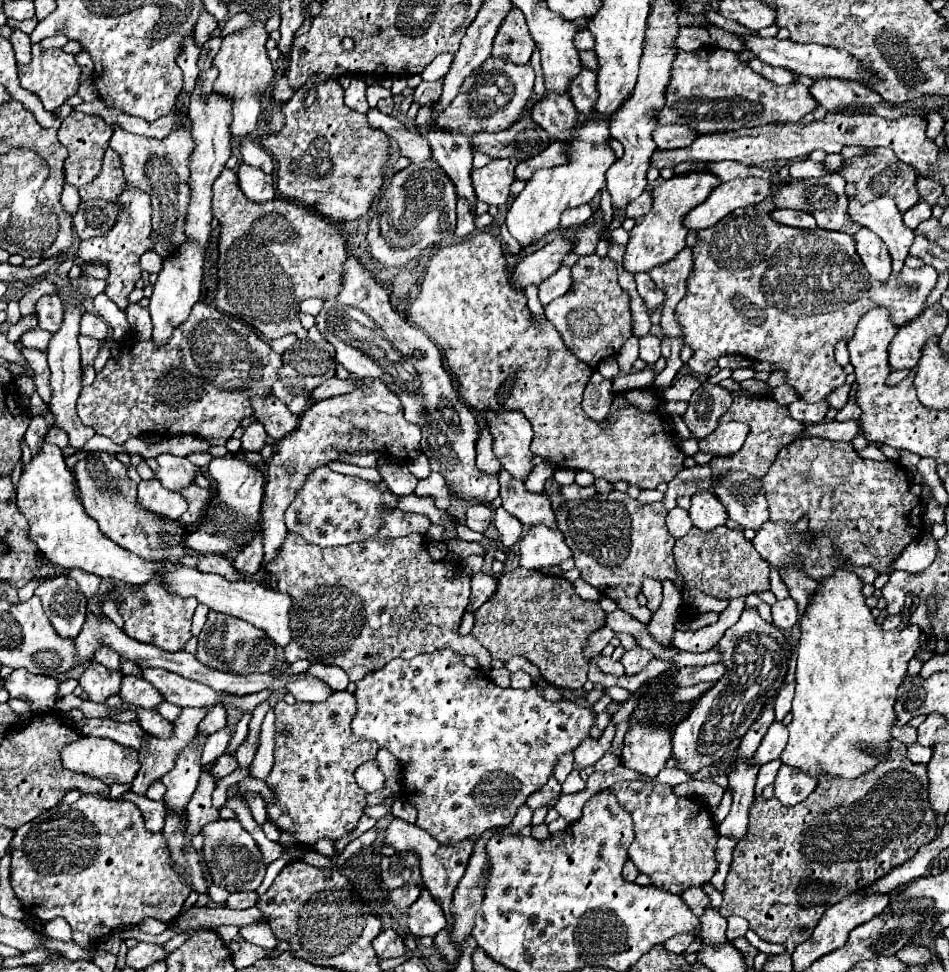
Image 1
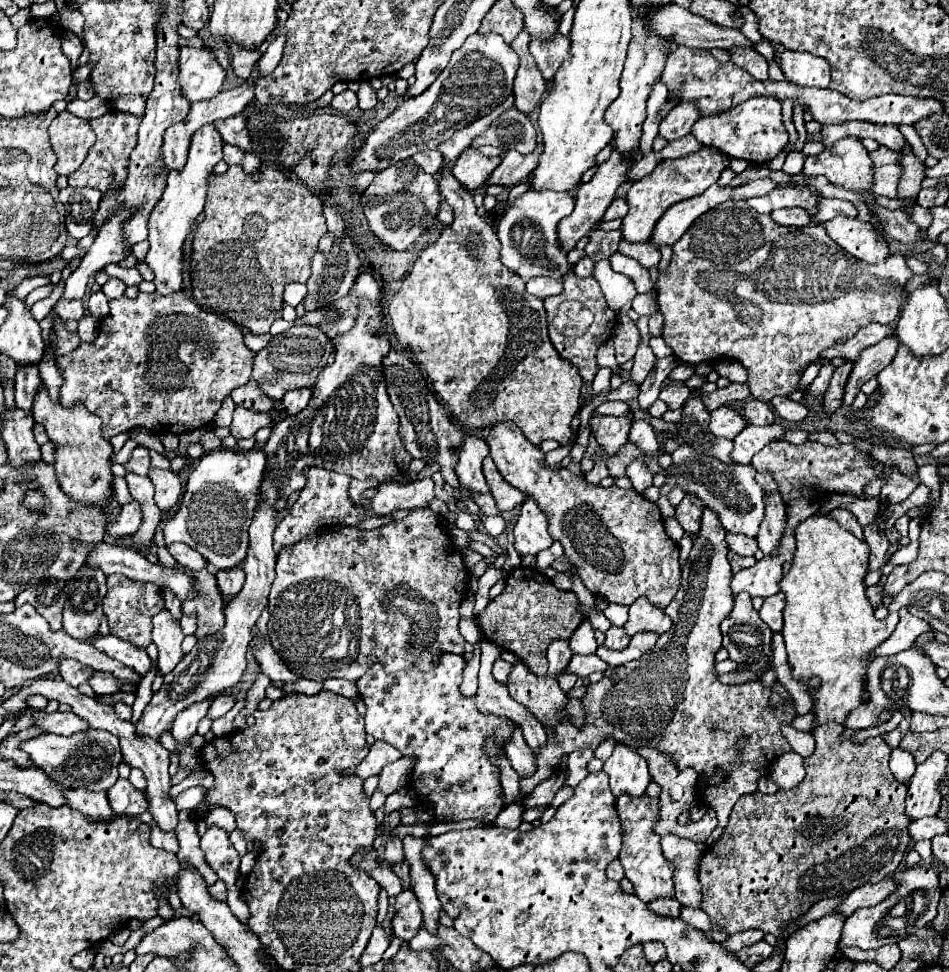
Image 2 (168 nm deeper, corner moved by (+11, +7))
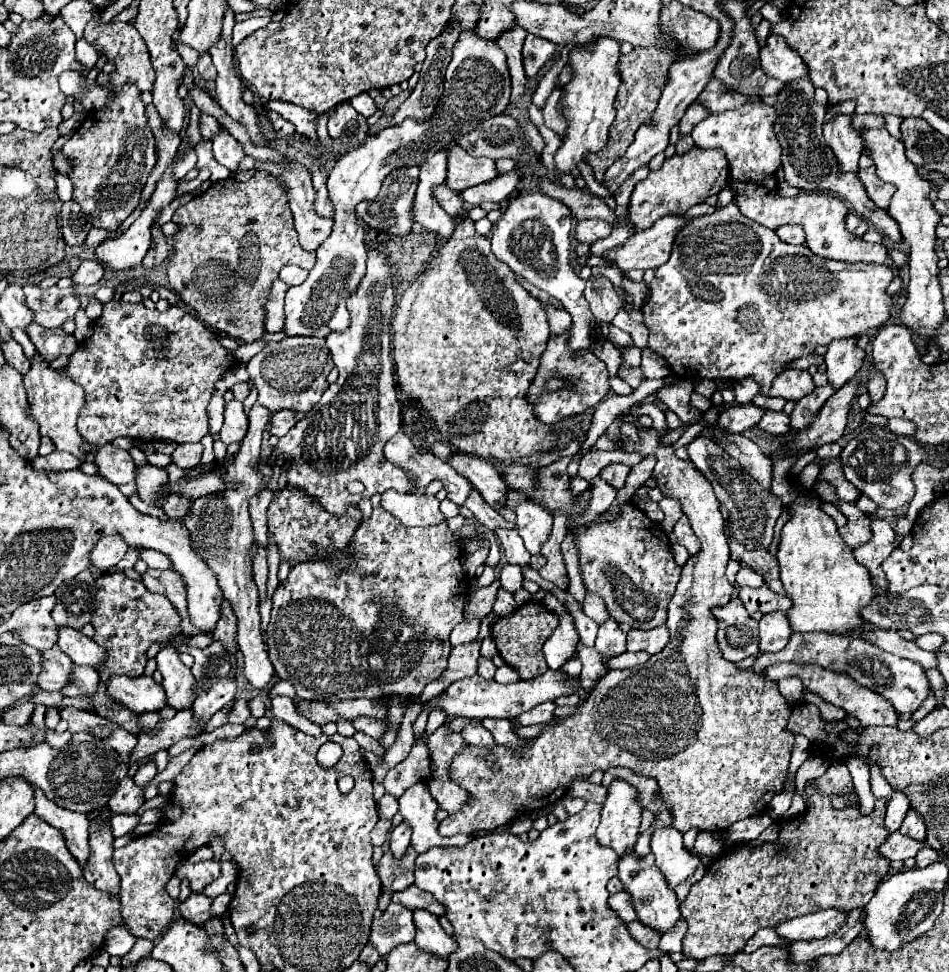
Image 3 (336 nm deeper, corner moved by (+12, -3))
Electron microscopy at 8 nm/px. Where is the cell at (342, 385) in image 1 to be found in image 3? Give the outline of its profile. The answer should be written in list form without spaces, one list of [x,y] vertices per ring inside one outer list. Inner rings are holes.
[[[279,411],[277,415],[271,417],[271,427],[269,427],[269,433],[275,435],[275,437],[283,437],[289,433],[289,429],[301,421],[305,415],[303,413],[295,413],[295,411]]]

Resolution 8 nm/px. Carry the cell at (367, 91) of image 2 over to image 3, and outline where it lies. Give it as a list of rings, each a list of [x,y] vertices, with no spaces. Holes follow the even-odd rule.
[[[361,93],[359,97],[353,97],[349,103],[351,103],[351,107],[353,107],[359,115],[363,115],[365,119],[367,119],[367,117],[371,117],[371,115],[377,111],[377,107],[375,107],[373,99],[371,99],[367,93]]]

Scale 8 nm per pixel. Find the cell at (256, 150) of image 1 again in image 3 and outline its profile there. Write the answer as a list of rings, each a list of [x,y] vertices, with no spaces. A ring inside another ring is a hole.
[[[201,113],[201,117],[199,117],[199,131],[201,131],[201,135],[205,139],[213,139],[213,135],[219,133],[219,129],[221,127],[219,127],[219,123],[217,123],[215,117],[211,117],[207,113]]]

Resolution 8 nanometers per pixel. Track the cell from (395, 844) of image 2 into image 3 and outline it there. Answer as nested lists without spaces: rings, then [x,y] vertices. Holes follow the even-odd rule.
[[[403,821],[403,823],[399,823],[399,825],[391,831],[389,847],[391,847],[393,855],[399,859],[399,857],[407,851],[409,843],[411,843],[411,825],[409,825],[407,821]]]

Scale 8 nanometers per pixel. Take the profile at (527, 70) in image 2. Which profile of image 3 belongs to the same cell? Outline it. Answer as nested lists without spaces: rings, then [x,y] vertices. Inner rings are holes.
[[[511,27],[511,31],[503,31],[503,35],[495,39],[495,43],[499,43],[501,51],[507,55],[507,67],[513,81],[513,91],[511,91],[513,103],[525,93],[525,83],[527,83],[527,75],[523,71],[523,57],[521,57],[525,35],[527,31],[523,31],[523,27]]]

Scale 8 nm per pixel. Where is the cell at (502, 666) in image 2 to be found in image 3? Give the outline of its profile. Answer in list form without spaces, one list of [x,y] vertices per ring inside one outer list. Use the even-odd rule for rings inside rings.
[[[479,657],[477,673],[479,673],[483,679],[493,679],[493,675],[495,675],[495,665],[493,665],[493,661],[487,659],[487,657]]]

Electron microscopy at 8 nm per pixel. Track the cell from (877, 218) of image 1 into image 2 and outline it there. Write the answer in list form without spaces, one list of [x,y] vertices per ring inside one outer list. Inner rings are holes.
[[[846,137],[846,139],[840,139],[836,141],[832,147],[824,149],[820,155],[810,155],[806,157],[806,163],[804,163],[804,175],[808,173],[822,173],[828,177],[828,181],[836,187],[842,187],[842,189],[848,189],[856,195],[860,195],[866,203],[866,207],[870,209],[870,225],[876,229],[878,237],[882,237],[886,243],[888,243],[888,237],[884,233],[884,223],[882,219],[878,217],[878,213],[874,211],[874,197],[872,197],[872,161],[868,157],[868,151],[862,147],[862,143],[856,139],[856,137]]]

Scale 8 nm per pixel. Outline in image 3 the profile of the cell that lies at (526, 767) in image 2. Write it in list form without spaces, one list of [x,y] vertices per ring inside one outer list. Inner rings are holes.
[[[483,719],[481,723],[493,733],[495,743],[499,743],[499,745],[525,749],[525,745],[531,743],[531,741],[521,741],[521,739],[515,735],[515,731],[513,731],[509,719]]]

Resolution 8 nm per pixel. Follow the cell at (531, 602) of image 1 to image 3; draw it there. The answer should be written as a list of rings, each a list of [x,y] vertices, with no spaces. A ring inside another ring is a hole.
[[[527,601],[523,607],[519,607],[513,615],[509,617],[499,617],[493,625],[493,633],[491,637],[497,643],[499,655],[501,659],[513,667],[515,671],[519,671],[521,679],[533,679],[543,675],[543,671],[547,671],[547,663],[543,659],[543,643],[547,641],[547,637],[553,633],[553,629],[557,627],[557,615],[549,613],[541,603],[535,601]]]

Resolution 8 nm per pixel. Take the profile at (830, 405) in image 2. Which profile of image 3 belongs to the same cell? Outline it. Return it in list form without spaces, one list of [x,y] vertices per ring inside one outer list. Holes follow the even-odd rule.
[[[839,339],[831,343],[825,355],[829,383],[837,389],[845,385],[861,369],[863,357],[865,351],[855,345],[855,339]]]

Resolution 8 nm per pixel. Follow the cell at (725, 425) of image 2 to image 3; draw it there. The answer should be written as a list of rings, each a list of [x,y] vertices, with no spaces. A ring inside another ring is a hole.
[[[753,403],[747,405],[733,405],[719,413],[719,427],[731,433],[743,433],[745,429],[751,429],[757,425],[767,409],[755,407]]]

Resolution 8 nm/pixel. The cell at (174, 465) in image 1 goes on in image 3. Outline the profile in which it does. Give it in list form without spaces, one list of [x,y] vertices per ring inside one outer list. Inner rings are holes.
[[[83,441],[83,451],[93,453],[93,463],[97,465],[97,473],[103,475],[109,483],[123,485],[135,481],[135,463],[131,455],[123,449],[117,449],[113,443],[107,443],[103,447],[91,447],[91,443]]]

